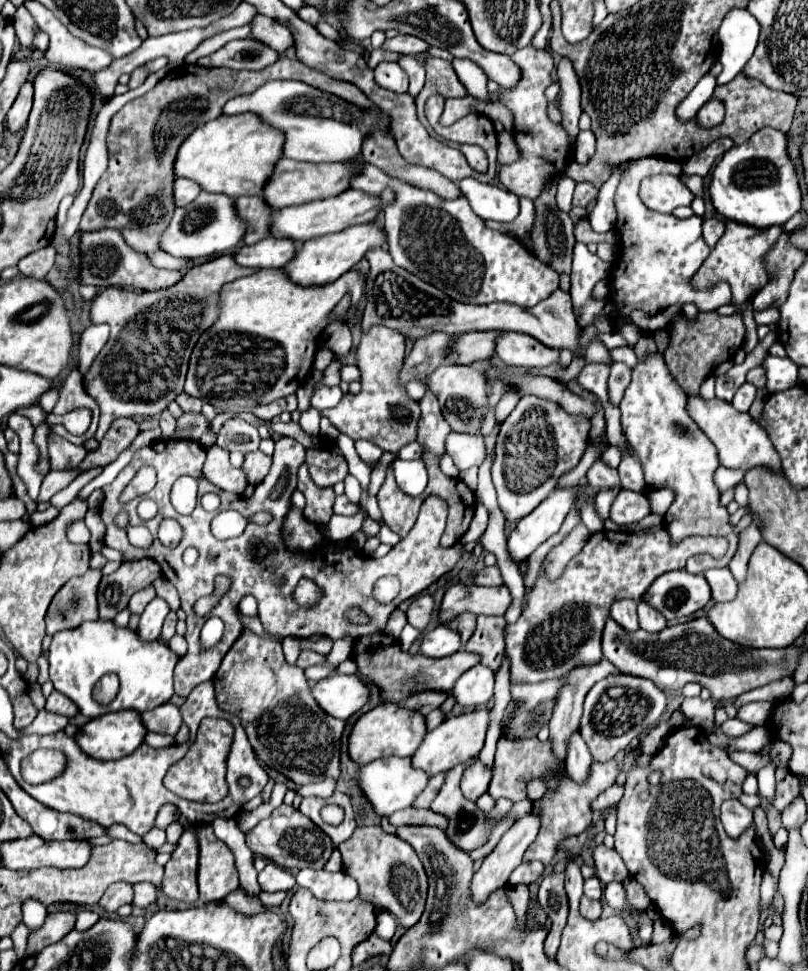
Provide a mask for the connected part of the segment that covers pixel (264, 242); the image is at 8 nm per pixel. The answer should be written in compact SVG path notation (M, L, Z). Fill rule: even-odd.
M265 237L255 245L243 245L237 249L235 263L241 267L251 267L251 269L273 269L273 267L283 267L291 255L295 255L295 243L291 239L273 239Z

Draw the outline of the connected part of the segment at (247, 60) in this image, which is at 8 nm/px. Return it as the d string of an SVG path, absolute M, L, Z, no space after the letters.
M237 39L223 45L219 51L201 57L197 63L201 67L229 67L229 69L251 69L259 71L279 57L271 47L263 47L263 43L253 43L253 39Z

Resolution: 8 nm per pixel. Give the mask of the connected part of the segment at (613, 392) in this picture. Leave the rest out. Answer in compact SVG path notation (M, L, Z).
M613 363L611 365L611 375L609 375L609 397L615 405L623 399L623 391L627 389L631 381L631 367L625 363Z

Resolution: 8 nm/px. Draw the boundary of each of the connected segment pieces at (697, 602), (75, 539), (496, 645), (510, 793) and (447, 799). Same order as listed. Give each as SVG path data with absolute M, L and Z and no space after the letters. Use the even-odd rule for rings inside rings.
M669 571L657 577L647 593L641 597L647 605L657 609L665 619L679 619L705 607L711 599L711 589L703 575L687 571Z
M77 521L77 523L71 523L67 527L67 535L69 535L69 541L71 543L89 543L89 529L85 527L83 521Z
M477 617L477 629L465 645L467 653L475 653L481 657L481 665L487 665L493 673L499 671L503 661L503 627L505 617Z
M511 701L511 705L507 707L507 713L505 713L503 721L501 722L501 735L496 745L493 765L493 779L491 779L491 783L489 783L487 793L489 793L493 799L507 797L507 799L511 799L511 801L523 801L523 799L527 797L527 793L525 793L527 781L545 777L545 775L555 767L555 757L553 757L553 753L551 753L551 741L541 743L537 737L533 737L533 739L515 739L515 741L509 741L509 739L503 737L503 723L509 718L511 709L513 709L513 701Z
M477 757L447 771L445 783L443 783L437 799L431 805L433 811L449 817L449 827L445 829L445 833L463 851L473 851L473 849L481 847L483 843L487 843L487 839L491 835L491 831L487 831L487 835L483 835L483 823L487 821L487 813L481 813L475 803L465 801L461 795L461 789L459 789L463 771L471 763L475 763L475 759Z

